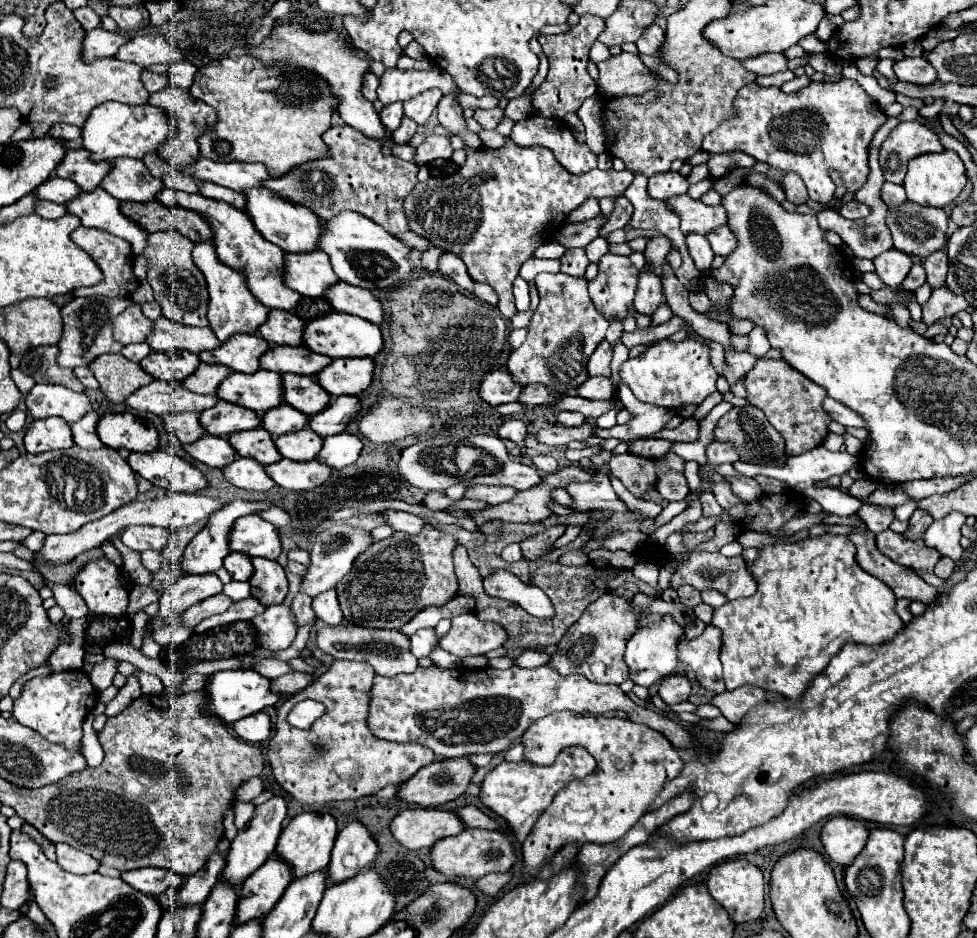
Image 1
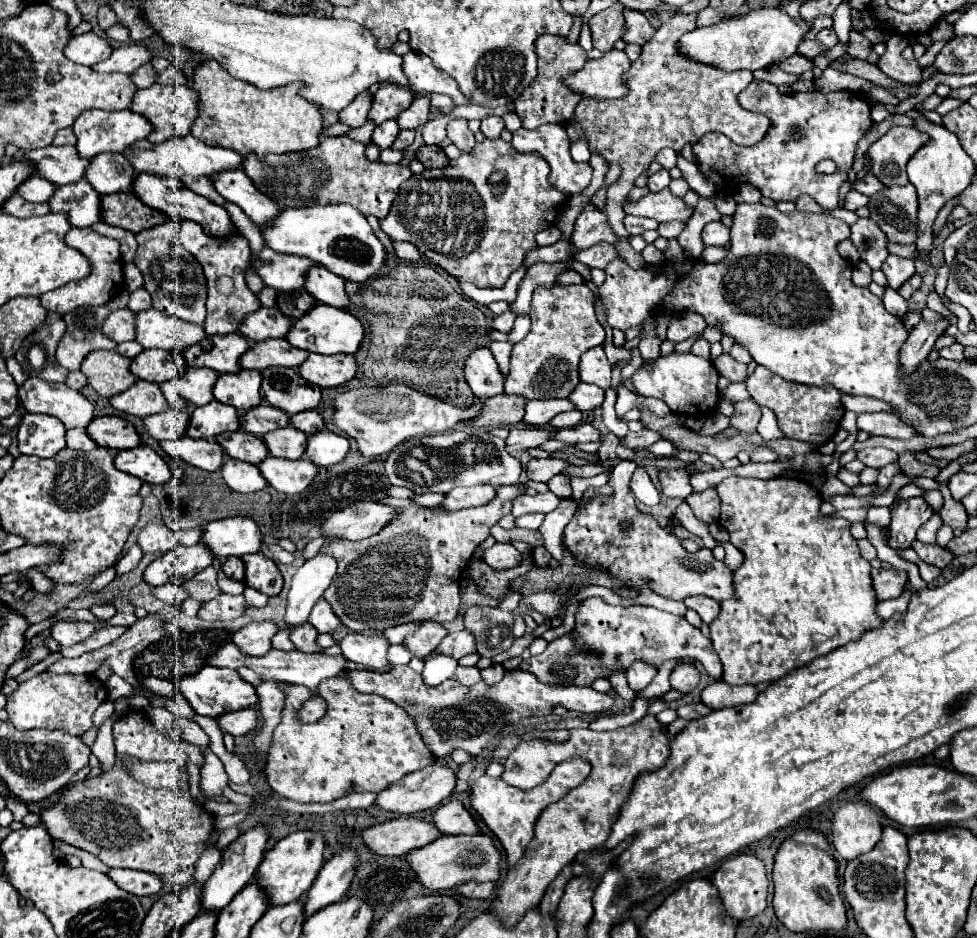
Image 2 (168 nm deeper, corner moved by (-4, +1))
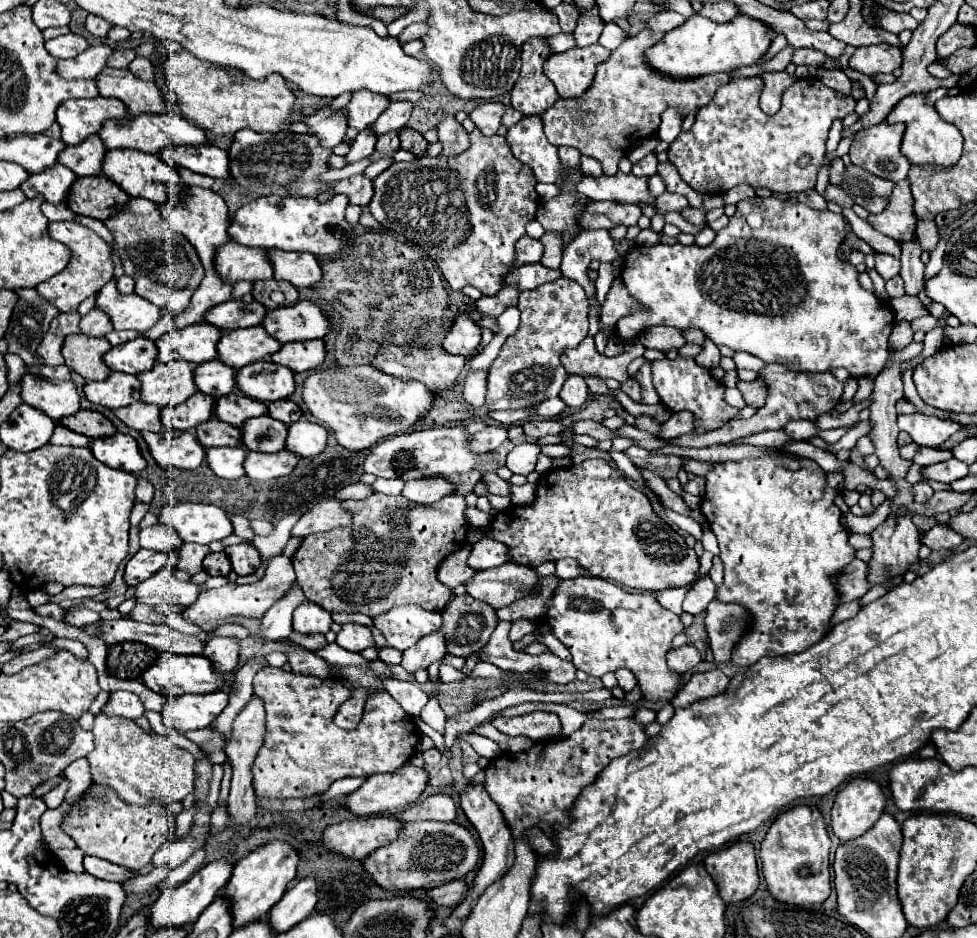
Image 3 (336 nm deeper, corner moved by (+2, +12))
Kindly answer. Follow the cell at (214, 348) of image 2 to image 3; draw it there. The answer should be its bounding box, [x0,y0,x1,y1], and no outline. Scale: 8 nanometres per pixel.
[156,322,222,364]

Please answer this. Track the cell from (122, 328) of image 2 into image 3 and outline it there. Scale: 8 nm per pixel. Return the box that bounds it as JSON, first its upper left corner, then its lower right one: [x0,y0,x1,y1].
[80,308,112,336]

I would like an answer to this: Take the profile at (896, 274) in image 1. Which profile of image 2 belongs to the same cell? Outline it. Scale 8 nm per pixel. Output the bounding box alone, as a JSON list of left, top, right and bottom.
[882,255,916,289]

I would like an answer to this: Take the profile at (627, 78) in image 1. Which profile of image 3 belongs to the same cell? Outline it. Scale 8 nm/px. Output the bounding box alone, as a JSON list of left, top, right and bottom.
[544,44,612,98]

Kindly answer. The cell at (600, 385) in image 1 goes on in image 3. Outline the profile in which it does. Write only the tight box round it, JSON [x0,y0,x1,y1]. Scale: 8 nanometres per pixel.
[560,374,588,408]

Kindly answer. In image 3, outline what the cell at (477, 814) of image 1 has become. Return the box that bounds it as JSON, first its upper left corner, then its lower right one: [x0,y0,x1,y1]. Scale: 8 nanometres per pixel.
[396,794,456,822]

